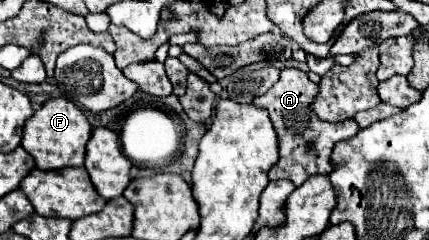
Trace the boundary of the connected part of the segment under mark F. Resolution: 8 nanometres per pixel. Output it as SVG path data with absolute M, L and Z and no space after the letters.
M67 98L47 100L23 126L21 146L33 156L39 170L57 170L67 166L83 166L85 140L89 140L91 124L85 114Z

